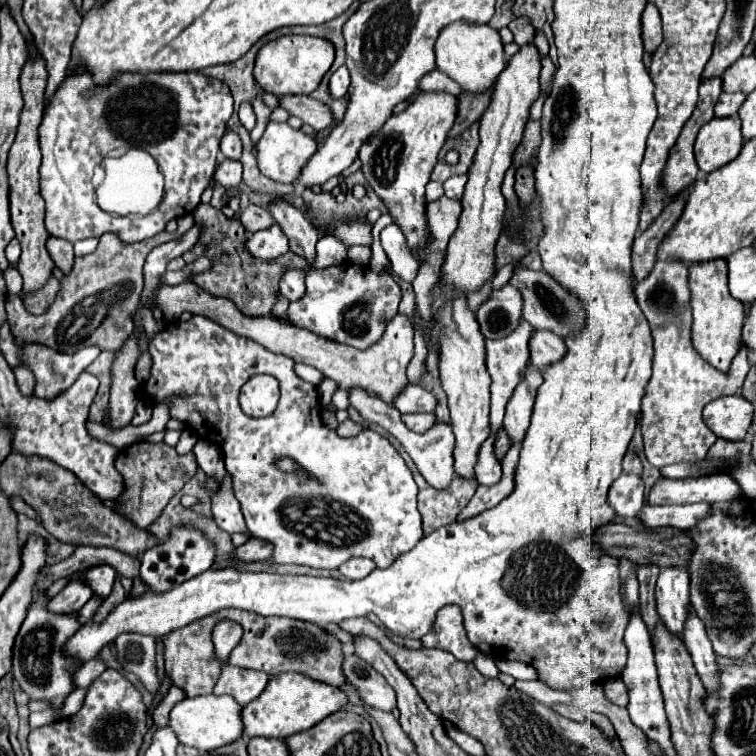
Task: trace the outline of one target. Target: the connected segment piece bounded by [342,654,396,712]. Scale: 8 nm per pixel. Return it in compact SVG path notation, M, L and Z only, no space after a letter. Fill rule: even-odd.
M356 654L344 656L342 674L356 688L360 700L366 706L376 706L378 710L384 712L392 712L396 708L396 694L392 686L384 680L380 672L372 670L372 666L368 666ZM356 668L368 668L368 670L356 670Z

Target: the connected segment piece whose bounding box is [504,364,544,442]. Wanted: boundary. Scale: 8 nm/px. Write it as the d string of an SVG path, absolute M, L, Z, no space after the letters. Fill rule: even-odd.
M528 364L522 372L522 380L516 386L508 406L506 406L506 416L504 416L504 430L512 438L512 442L520 442L530 426L530 416L534 408L534 398L538 386L544 382L542 372Z

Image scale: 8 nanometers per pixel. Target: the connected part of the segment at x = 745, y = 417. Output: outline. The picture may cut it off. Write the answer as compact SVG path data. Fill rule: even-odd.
M724 396L704 408L706 426L724 440L742 440L752 424L752 404L742 396Z

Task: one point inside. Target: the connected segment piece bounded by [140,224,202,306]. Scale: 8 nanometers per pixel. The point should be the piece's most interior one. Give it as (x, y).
(155, 266)

